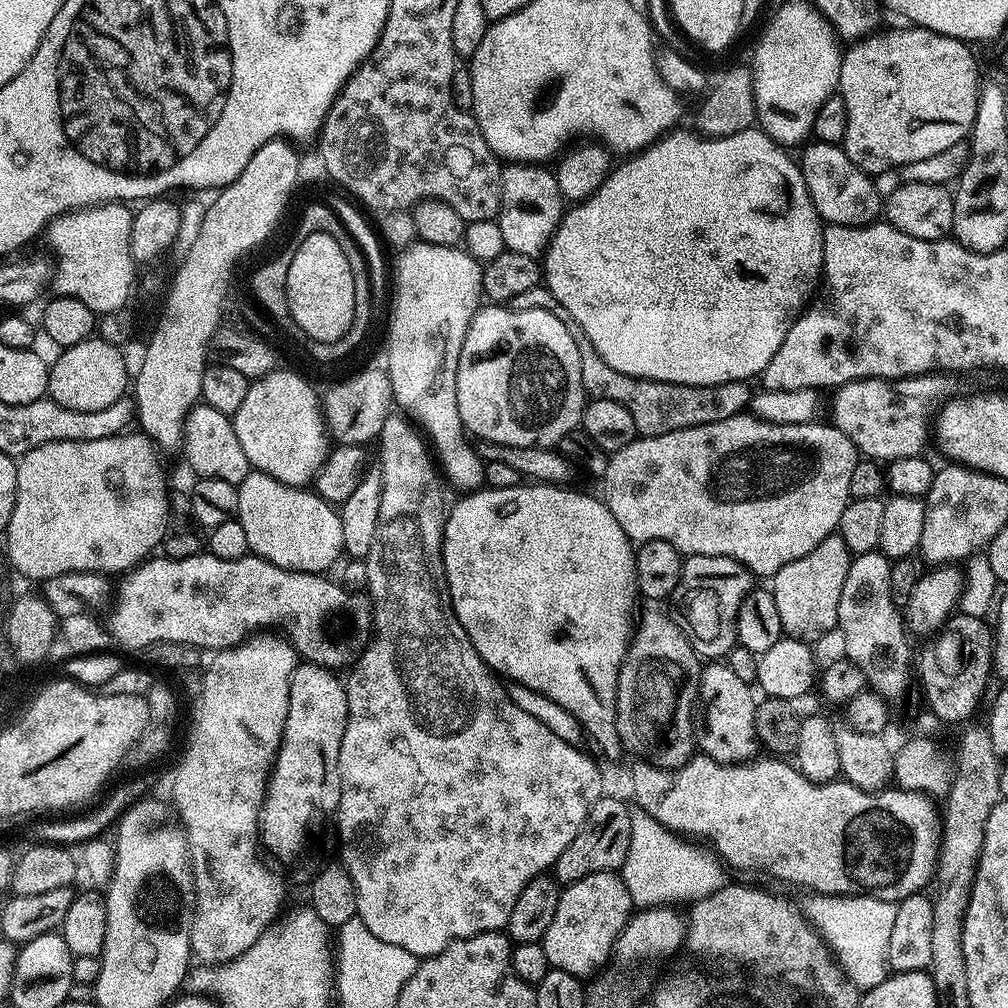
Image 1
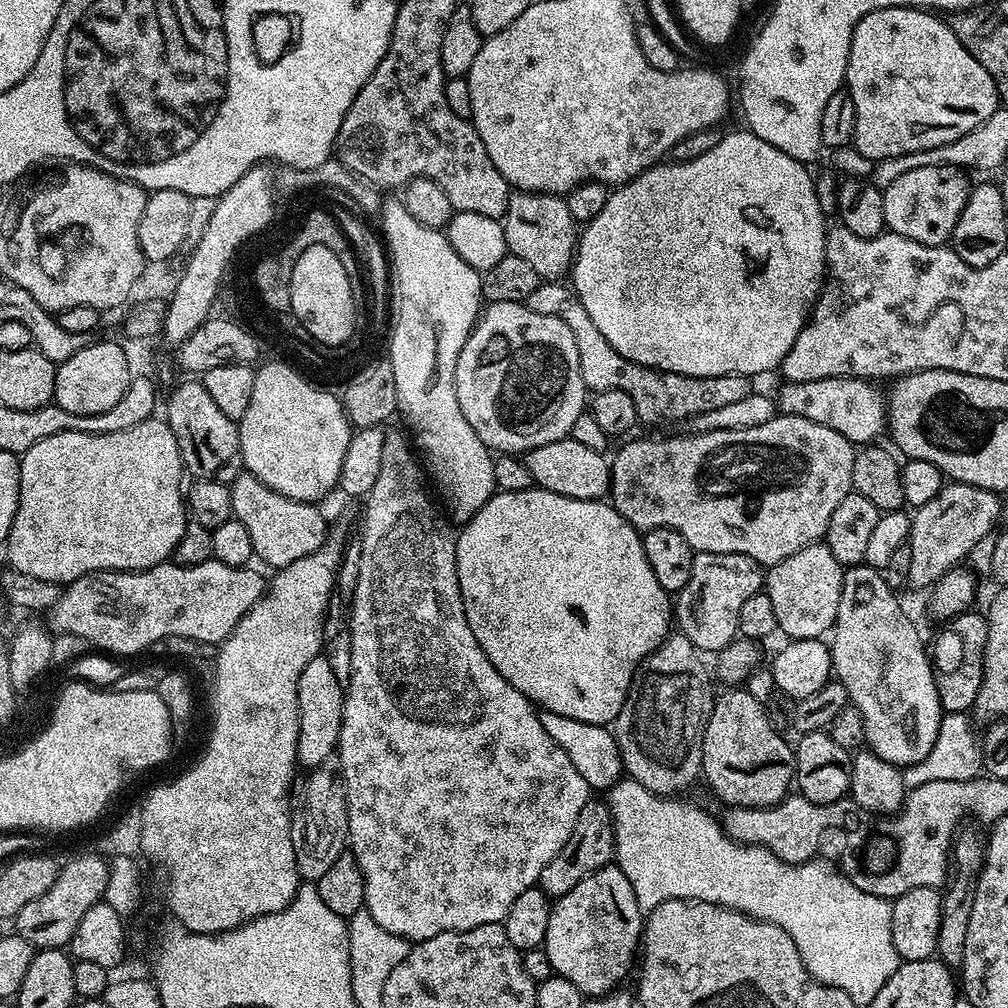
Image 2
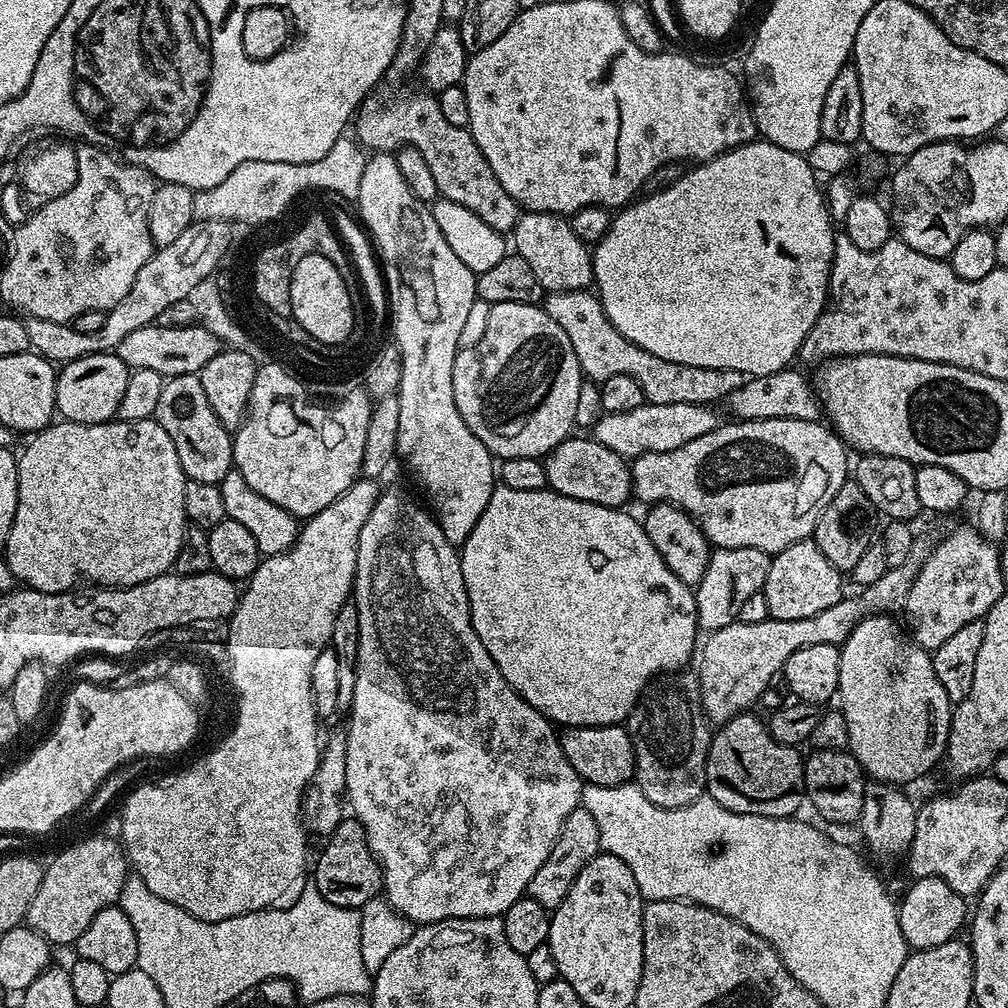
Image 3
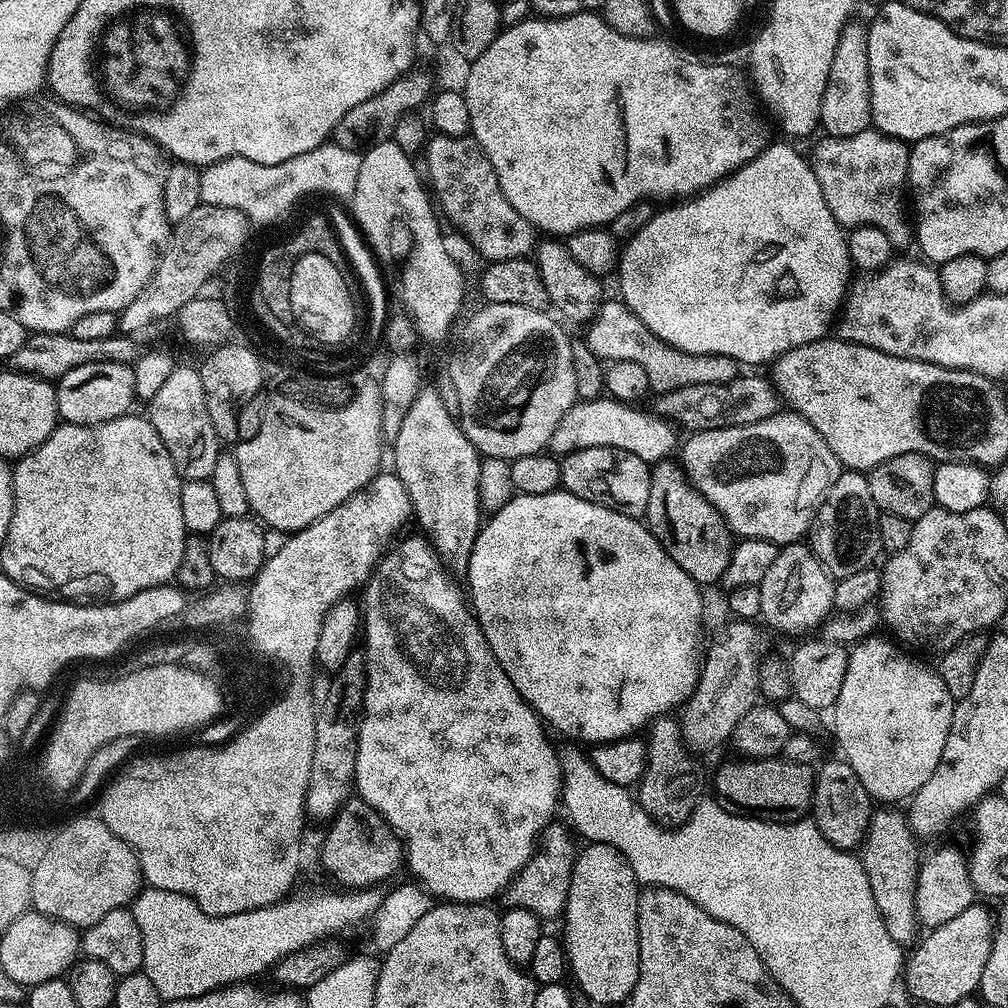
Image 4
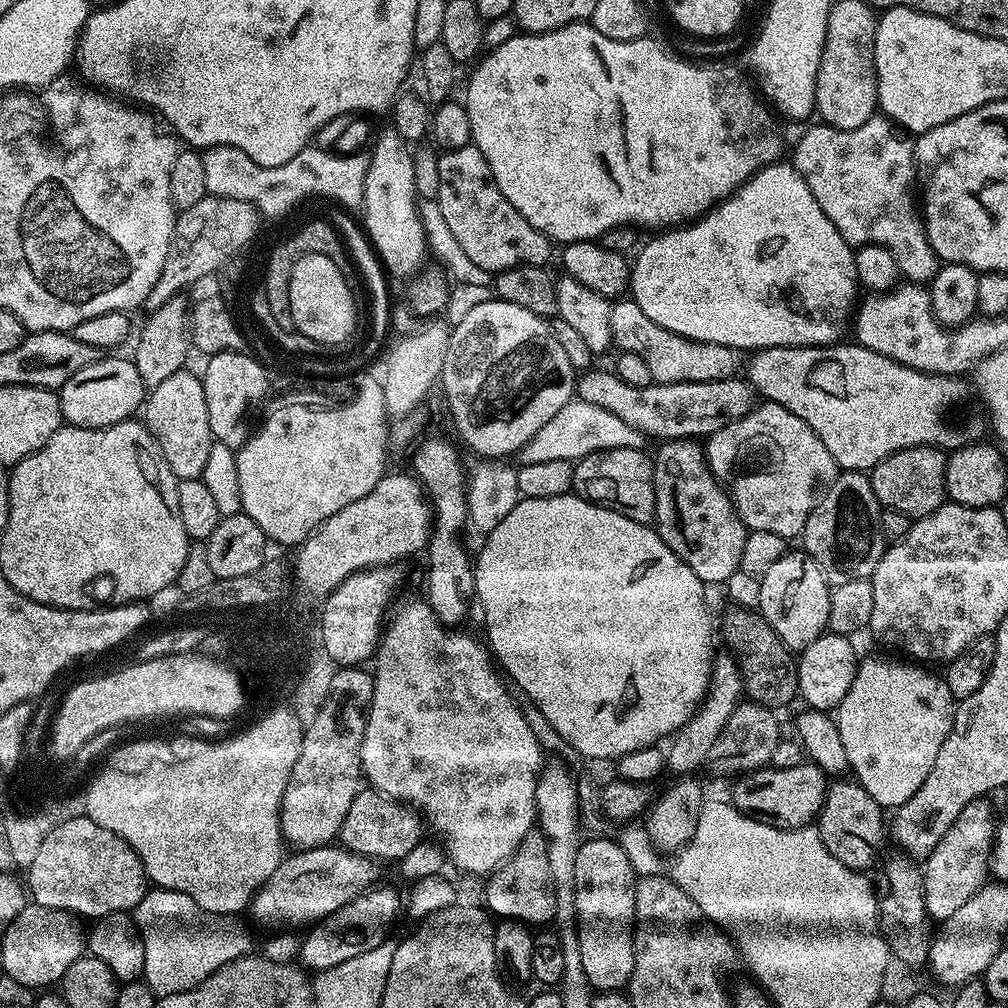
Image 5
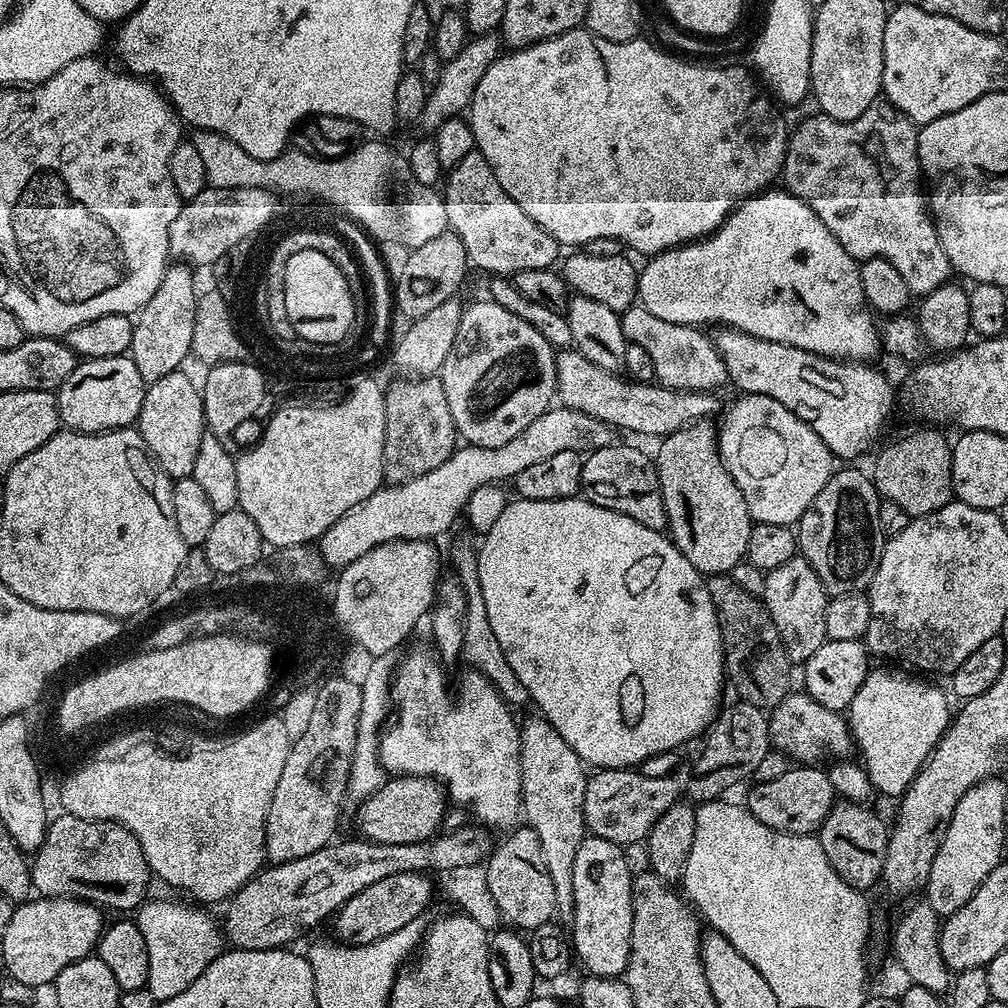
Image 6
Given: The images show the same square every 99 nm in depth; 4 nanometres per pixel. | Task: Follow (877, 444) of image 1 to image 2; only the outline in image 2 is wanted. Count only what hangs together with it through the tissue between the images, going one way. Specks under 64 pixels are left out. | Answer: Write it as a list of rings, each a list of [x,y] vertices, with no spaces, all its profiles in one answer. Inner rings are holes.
[[[859,376],[818,378],[814,382],[798,382],[797,384],[784,382],[781,383],[780,400],[778,396],[778,408],[783,415],[806,418],[810,422],[818,422],[822,426],[830,426],[830,430],[838,430],[838,434],[846,437],[853,446],[868,446],[873,442],[879,441],[876,439],[880,435],[885,435],[888,422],[888,405],[885,393],[883,391],[879,392],[872,384],[875,383]]]

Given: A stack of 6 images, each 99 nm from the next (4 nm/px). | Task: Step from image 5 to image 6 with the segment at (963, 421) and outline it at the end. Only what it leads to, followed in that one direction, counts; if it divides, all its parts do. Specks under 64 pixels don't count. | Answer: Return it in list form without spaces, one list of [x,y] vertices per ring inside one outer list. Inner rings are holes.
[[[720,330],[714,339],[722,362],[726,362],[731,387],[741,388],[741,393],[750,396],[769,396],[774,402],[782,402],[786,410],[802,418],[826,442],[833,457],[852,462],[855,456],[871,453],[877,447],[876,439],[892,416],[892,403],[898,400],[897,393],[892,393],[891,382],[878,369],[868,368],[872,366],[864,362],[834,360],[735,330]]]

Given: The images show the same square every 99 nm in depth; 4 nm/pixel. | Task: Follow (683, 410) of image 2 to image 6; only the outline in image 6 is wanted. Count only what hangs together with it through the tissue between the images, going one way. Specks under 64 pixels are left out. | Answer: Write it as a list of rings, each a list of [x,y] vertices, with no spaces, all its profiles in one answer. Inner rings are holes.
[[[637,302],[625,312],[620,313],[622,334],[629,344],[637,344],[650,353],[654,361],[655,383],[663,388],[673,388],[675,392],[711,392],[729,383],[726,362],[718,354],[715,339],[707,336],[707,331],[691,324],[665,322],[662,318],[650,314],[643,304]]]

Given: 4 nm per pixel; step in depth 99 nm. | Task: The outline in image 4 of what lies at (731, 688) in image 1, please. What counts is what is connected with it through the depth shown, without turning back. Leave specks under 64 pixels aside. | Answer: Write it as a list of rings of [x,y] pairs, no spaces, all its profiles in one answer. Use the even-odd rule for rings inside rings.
[[[787,758],[740,759],[742,760],[726,761],[716,772],[717,794],[715,793],[715,795],[725,805],[761,820],[770,820],[773,824],[792,824],[794,821],[805,819],[809,815],[812,807],[812,786],[814,783],[814,772],[809,765],[799,764]]]

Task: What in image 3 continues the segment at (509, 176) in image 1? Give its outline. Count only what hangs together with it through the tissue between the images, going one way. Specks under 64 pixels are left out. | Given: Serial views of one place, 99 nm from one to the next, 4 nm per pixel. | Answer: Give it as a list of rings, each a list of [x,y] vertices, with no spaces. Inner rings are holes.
[[[525,211],[510,233],[516,239],[515,255],[526,258],[530,270],[548,292],[578,292],[593,287],[592,252],[589,245],[574,234],[571,223],[565,217],[552,212]]]

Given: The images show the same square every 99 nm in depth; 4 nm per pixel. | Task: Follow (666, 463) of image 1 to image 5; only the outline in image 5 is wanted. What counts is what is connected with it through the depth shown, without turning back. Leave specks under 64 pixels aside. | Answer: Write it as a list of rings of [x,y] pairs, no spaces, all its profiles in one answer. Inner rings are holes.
[[[771,402],[761,403],[738,422],[707,437],[706,461],[709,471],[731,496],[732,505],[745,528],[754,532],[770,530],[770,534],[785,538],[799,537],[803,533],[808,515],[816,507],[822,490],[827,489],[838,475],[830,450],[822,446],[822,438],[818,438],[818,434],[814,434],[798,414]]]

